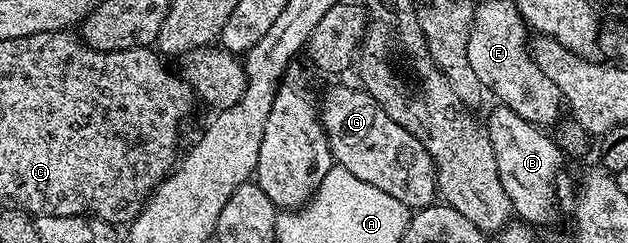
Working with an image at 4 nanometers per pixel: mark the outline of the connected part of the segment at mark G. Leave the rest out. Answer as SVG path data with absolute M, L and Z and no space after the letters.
M357 86L333 88L320 97L319 115L334 161L351 170L355 178L379 186L383 194L399 198L399 202L411 210L428 208L438 199L437 168L431 154L423 150L423 142L419 142L415 134L403 130L403 126L399 126L399 122L395 122L395 118L391 118L368 92Z

